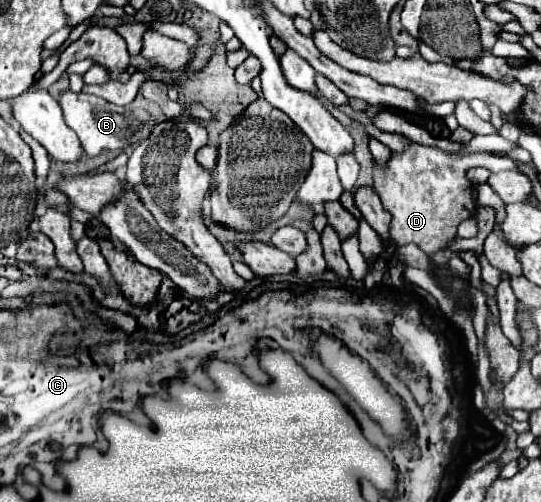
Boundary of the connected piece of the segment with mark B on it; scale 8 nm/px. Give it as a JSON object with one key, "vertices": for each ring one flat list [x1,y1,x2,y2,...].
{"vertices":[[66,91,60,95,60,105,64,109,66,125,78,135,84,151,88,157,98,157,102,153,114,153,114,151,126,151,130,153,136,143,142,143,150,135,150,125,156,125,156,117,150,117,146,109,140,107,118,107,112,105,96,95,86,93,72,93]]}

